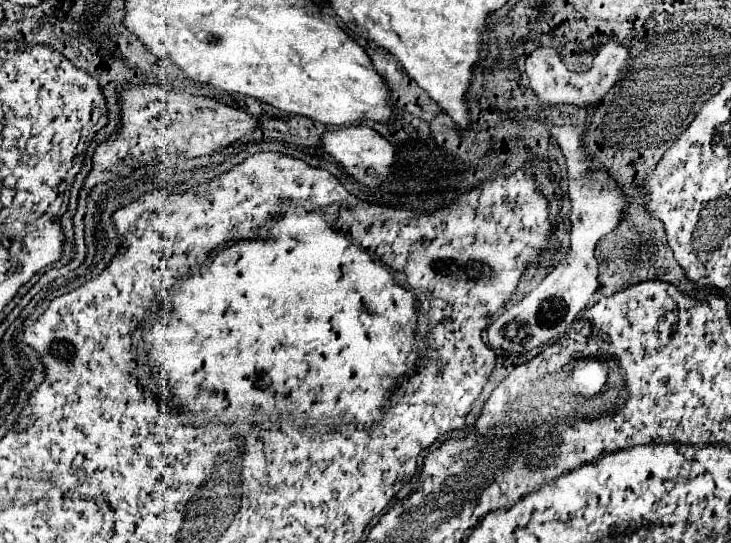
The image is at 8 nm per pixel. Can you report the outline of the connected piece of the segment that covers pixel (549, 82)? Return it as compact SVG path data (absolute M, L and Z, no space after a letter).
M611 40L599 48L591 70L577 74L565 68L555 48L537 48L527 56L525 72L531 80L531 88L545 104L577 104L583 108L595 108L603 100L603 96L611 90L611 86L619 80L619 74L625 70L627 60L629 60L629 48Z

